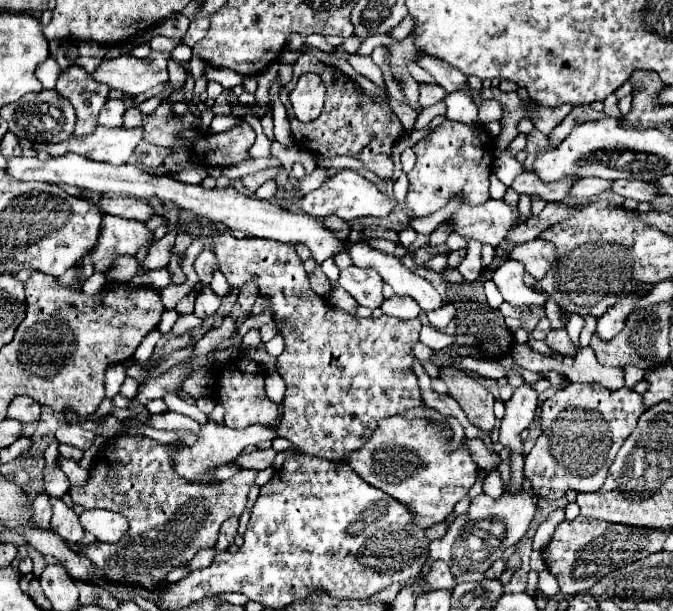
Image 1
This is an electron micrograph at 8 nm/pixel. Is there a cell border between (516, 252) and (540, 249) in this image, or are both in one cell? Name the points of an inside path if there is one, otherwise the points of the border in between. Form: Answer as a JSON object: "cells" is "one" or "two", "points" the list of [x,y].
{"cells":"one","points":[[528,252]]}

